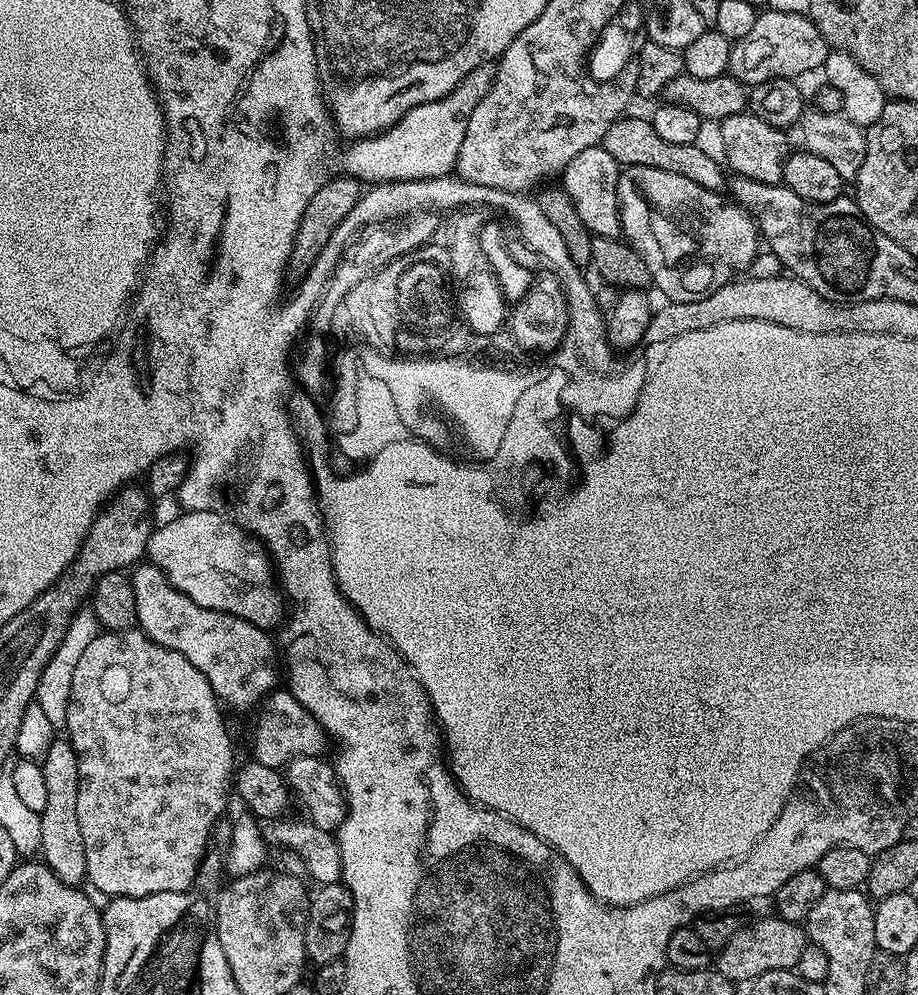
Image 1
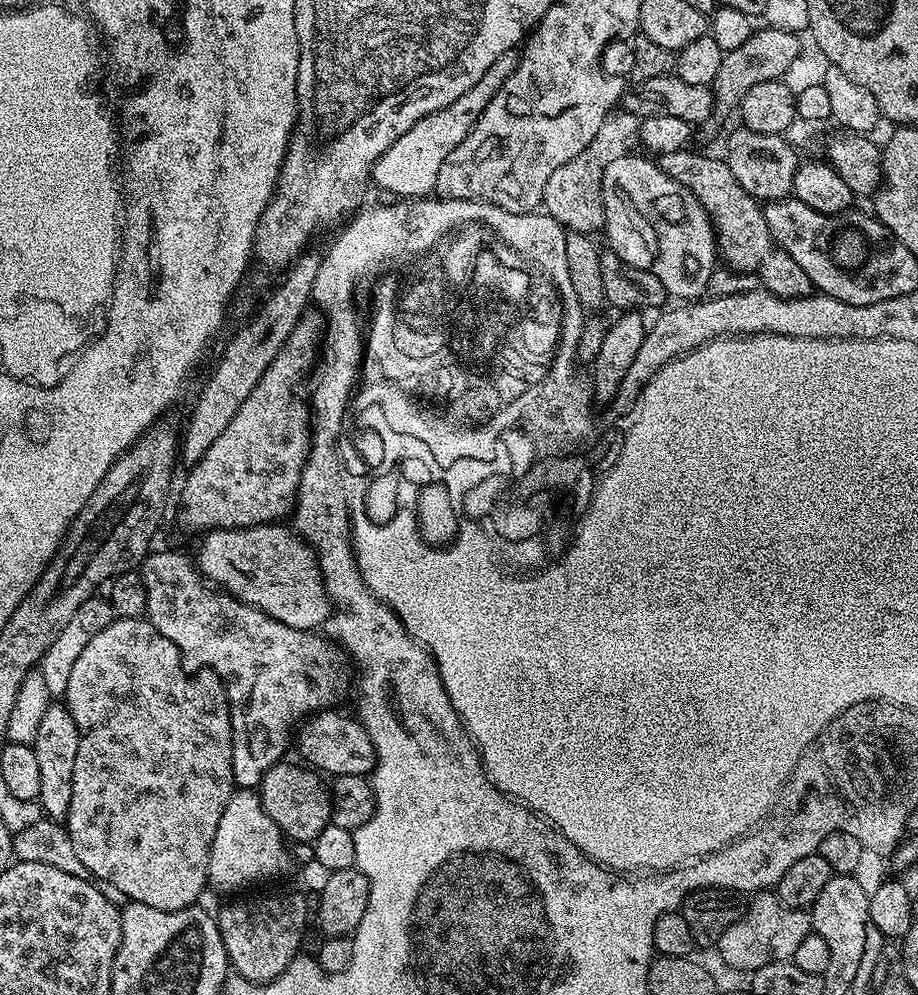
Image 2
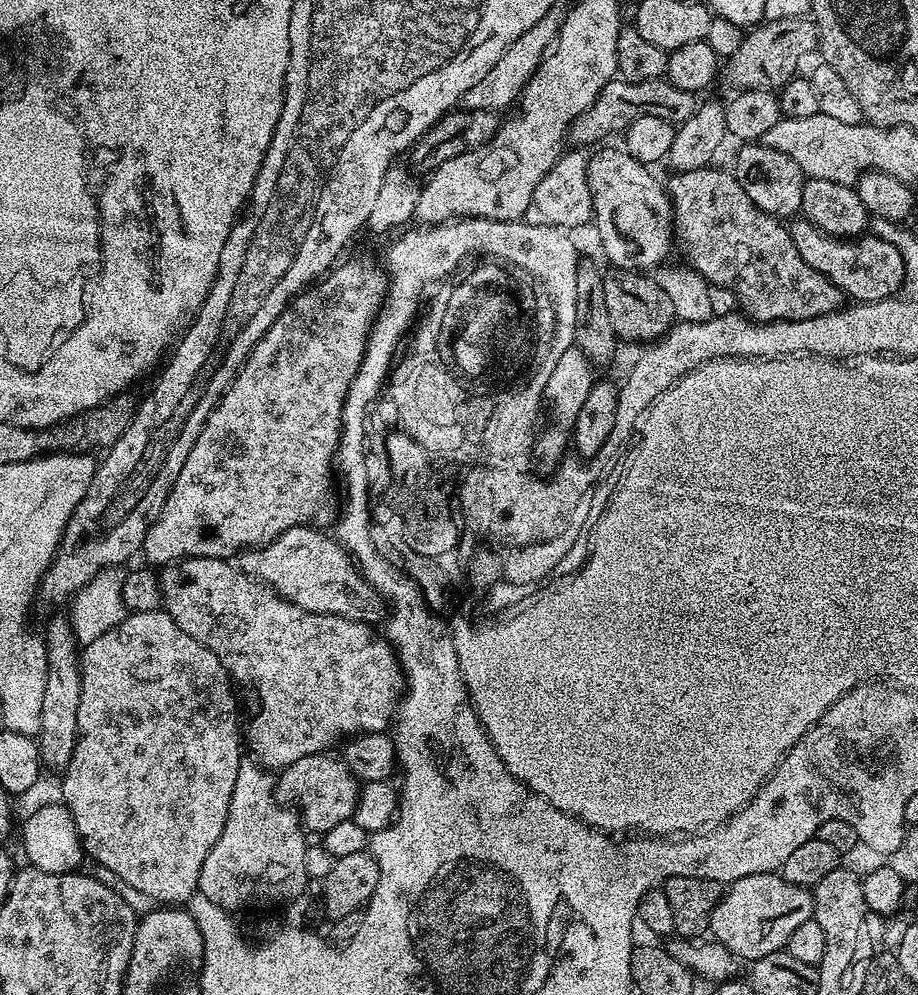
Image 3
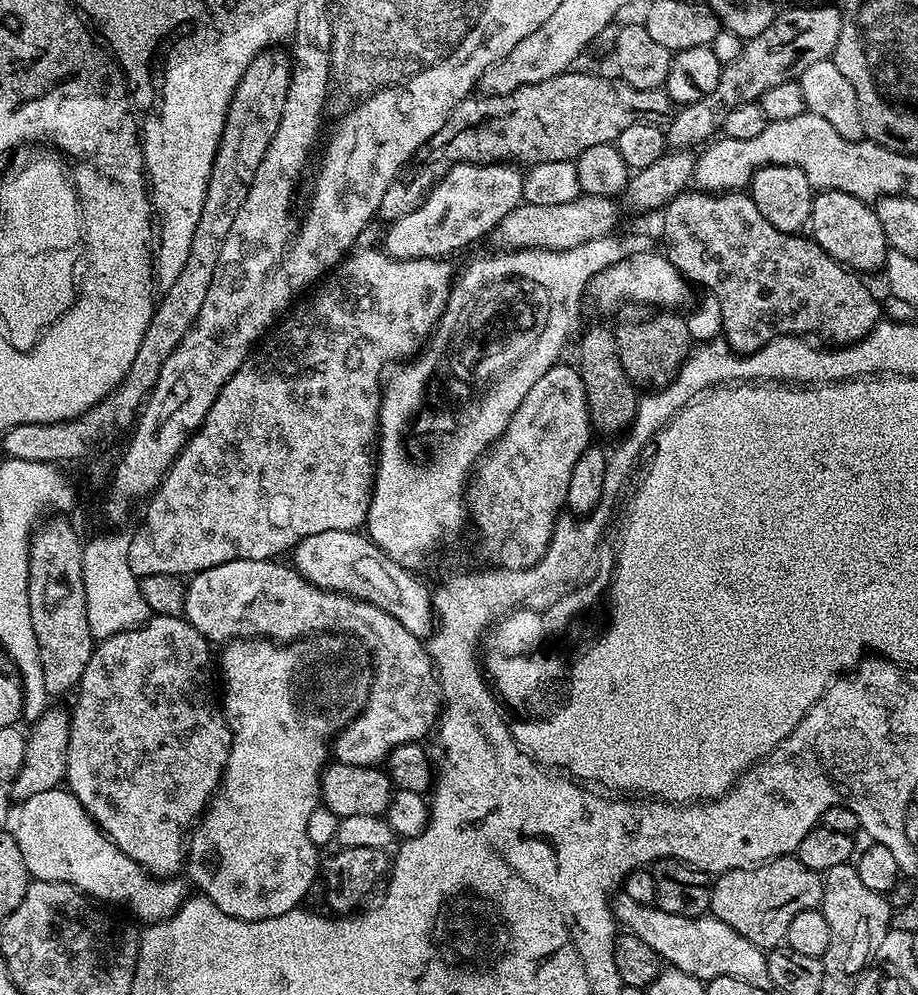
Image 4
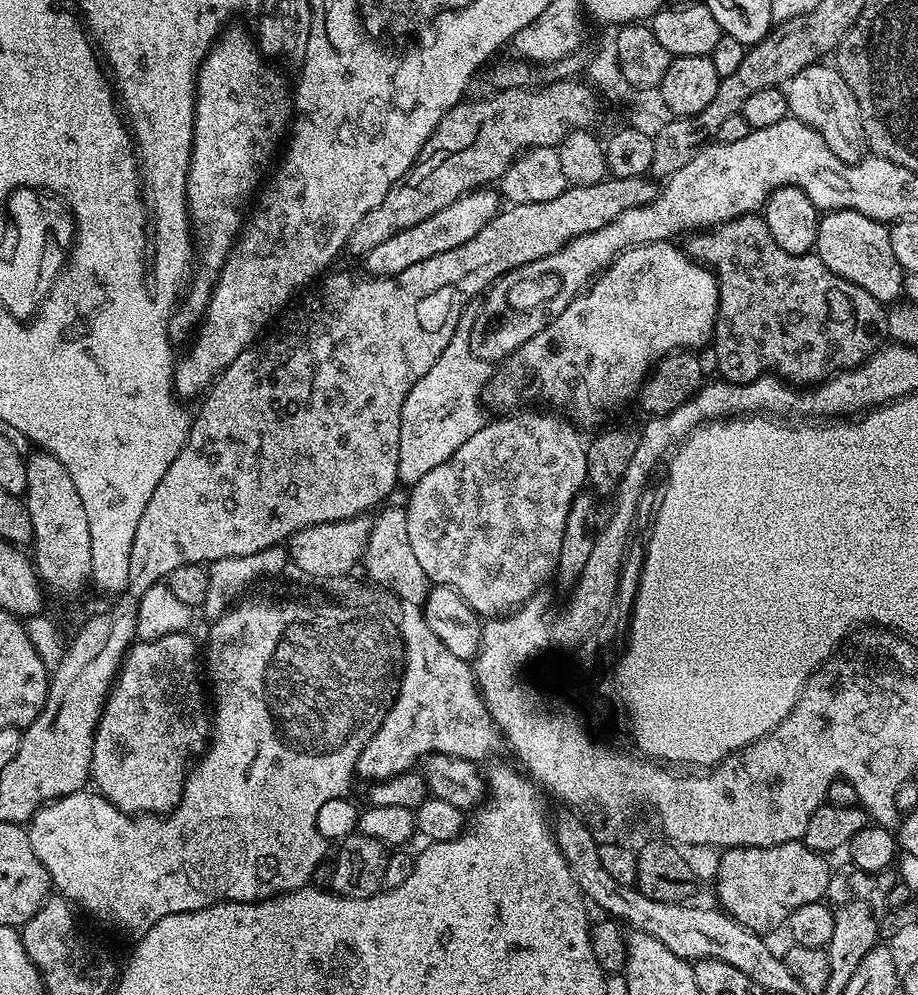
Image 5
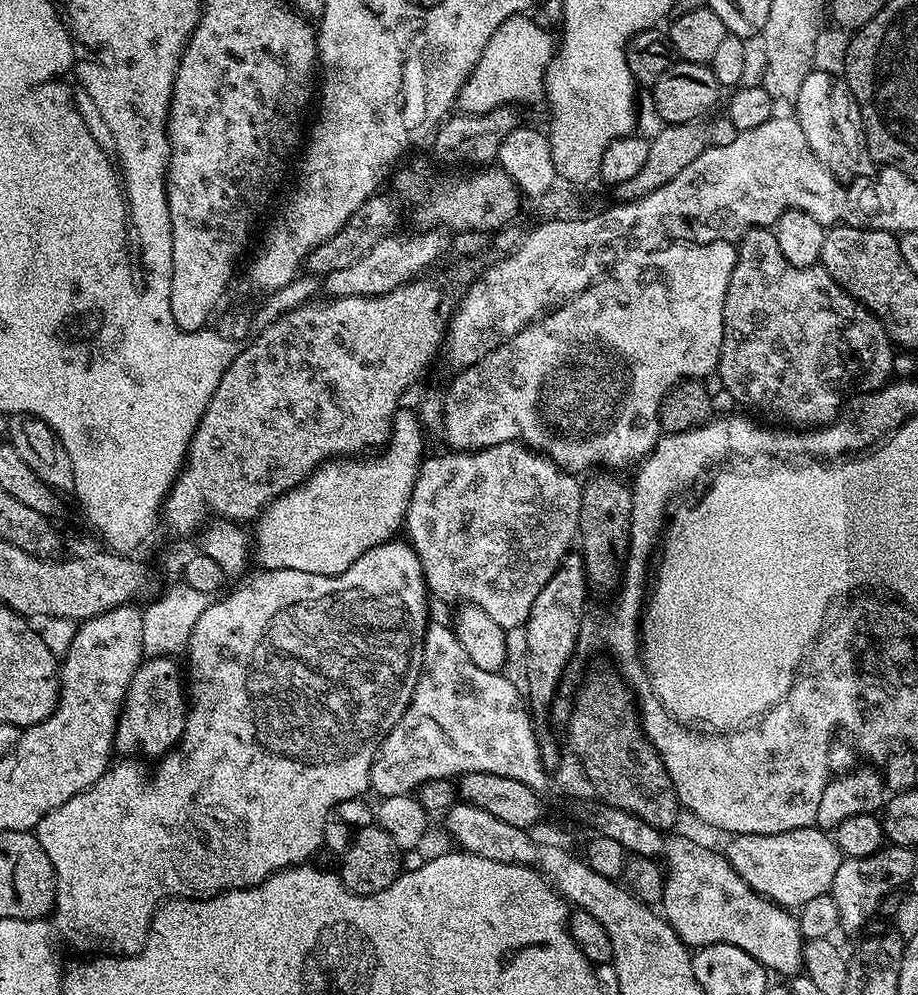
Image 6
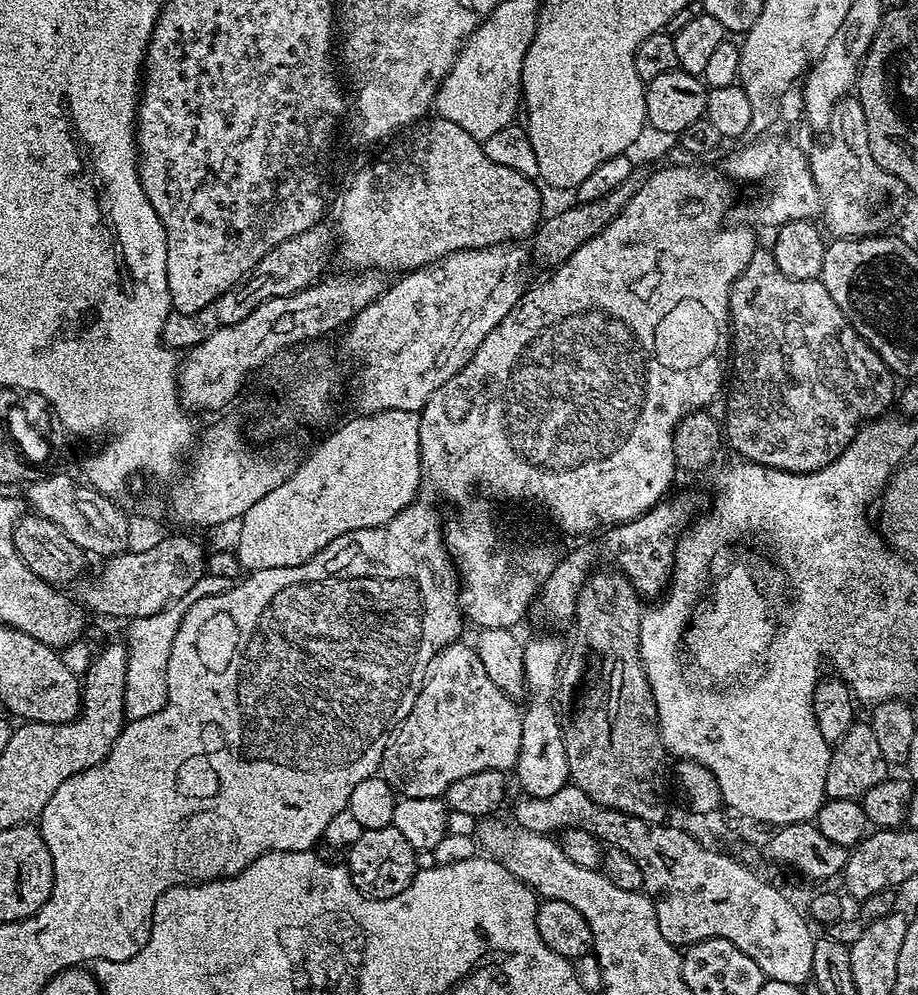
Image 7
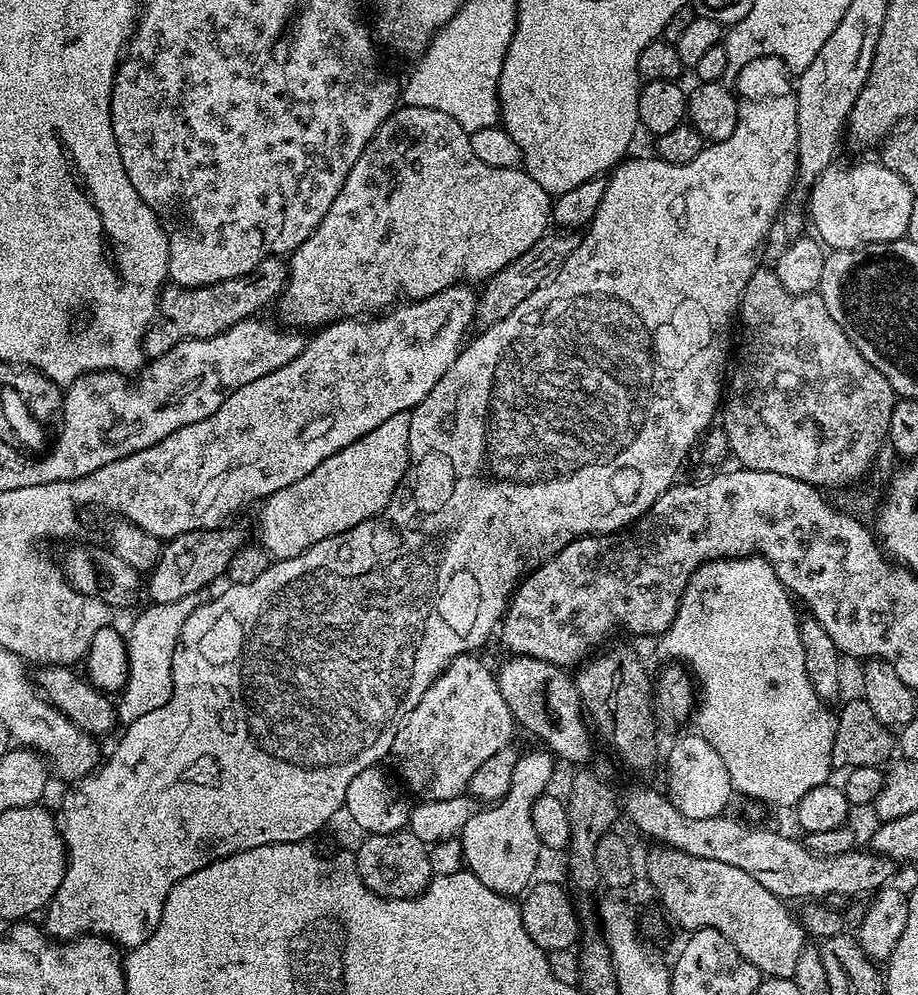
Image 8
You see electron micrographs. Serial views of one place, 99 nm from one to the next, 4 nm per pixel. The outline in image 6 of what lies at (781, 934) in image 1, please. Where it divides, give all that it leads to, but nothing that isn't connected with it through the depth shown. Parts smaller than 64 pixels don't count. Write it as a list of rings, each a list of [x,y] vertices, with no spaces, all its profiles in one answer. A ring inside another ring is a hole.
[[[815,826],[769,836],[733,835],[728,841],[726,855],[730,866],[734,866],[738,878],[742,878],[746,886],[789,910],[798,910],[813,898],[829,895],[842,859],[835,839],[825,829]]]

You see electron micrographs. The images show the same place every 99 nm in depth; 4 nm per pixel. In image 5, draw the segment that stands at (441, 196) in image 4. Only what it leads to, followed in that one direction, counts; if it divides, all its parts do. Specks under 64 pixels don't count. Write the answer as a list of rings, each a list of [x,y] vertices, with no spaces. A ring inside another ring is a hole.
[[[485,186],[468,192],[462,198],[450,202],[438,214],[430,214],[426,222],[418,222],[418,226],[410,226],[410,230],[402,230],[394,234],[394,238],[382,242],[382,246],[374,246],[368,255],[363,257],[367,271],[373,276],[396,277],[402,270],[410,270],[417,262],[426,262],[426,258],[434,258],[434,254],[446,254],[446,250],[454,250],[454,246],[462,246],[462,242],[470,242],[486,222],[490,222],[502,208],[502,196],[499,191]]]

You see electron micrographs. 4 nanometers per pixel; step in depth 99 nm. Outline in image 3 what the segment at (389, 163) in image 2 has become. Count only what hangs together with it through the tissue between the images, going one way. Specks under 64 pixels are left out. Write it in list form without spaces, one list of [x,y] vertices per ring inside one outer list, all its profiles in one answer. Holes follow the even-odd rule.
[[[559,7],[551,8],[537,24],[530,26],[530,30],[526,30],[526,34],[522,34],[522,38],[518,38],[518,42],[508,47],[506,54],[502,54],[502,58],[498,58],[494,66],[490,66],[490,74],[486,74],[486,78],[482,78],[478,86],[470,86],[470,90],[464,95],[462,101],[465,109],[486,110],[500,114],[503,113],[503,108],[510,107],[511,109],[519,101],[524,87],[528,85],[533,74],[539,70],[544,57],[548,55],[560,35],[562,23],[560,11]]]

